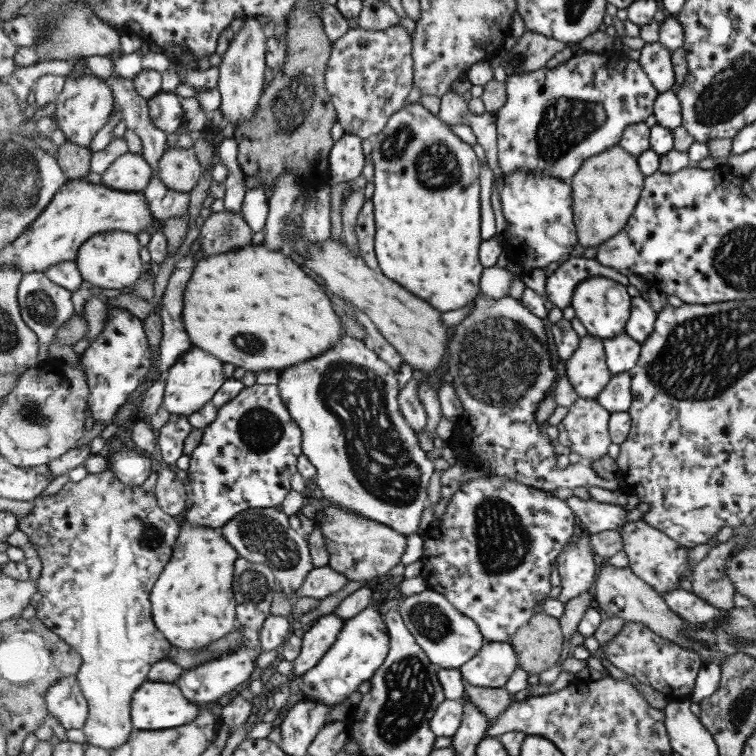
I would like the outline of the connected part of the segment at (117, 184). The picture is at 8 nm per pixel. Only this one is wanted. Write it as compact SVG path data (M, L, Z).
M142 153L123 154L102 175L102 184L125 192L143 192L152 181L152 166Z

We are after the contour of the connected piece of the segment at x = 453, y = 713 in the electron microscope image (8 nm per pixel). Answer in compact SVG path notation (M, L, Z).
M445 699L432 719L432 730L438 738L453 738L464 722L465 704Z

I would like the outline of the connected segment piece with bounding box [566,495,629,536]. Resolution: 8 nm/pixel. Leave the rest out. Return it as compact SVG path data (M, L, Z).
M576 496L566 499L567 506L575 512L575 517L584 533L592 534L600 533L605 530L615 530L628 524L625 520L627 513L623 506L615 504L604 504L595 499L581 500Z

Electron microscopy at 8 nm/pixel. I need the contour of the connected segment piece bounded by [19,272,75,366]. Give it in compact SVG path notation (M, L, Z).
M45 273L25 274L20 284L20 308L23 312L25 322L32 327L39 338L39 358L35 360L36 366L40 366L48 360L47 346L63 326L73 315L75 315L75 304L71 300L72 292L64 286L59 286L48 278Z

